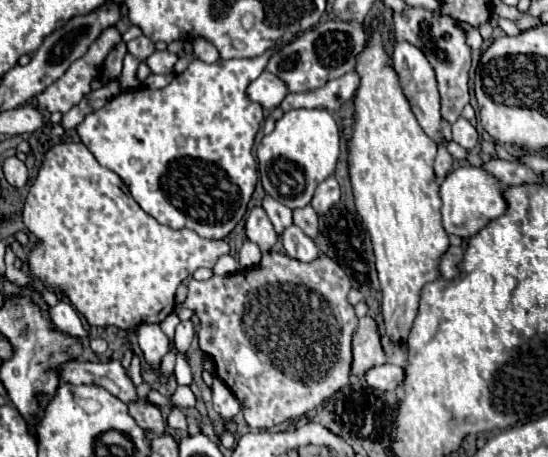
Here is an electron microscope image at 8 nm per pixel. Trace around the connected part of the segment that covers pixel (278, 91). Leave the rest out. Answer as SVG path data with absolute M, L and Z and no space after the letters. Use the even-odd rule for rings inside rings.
M262 72L256 80L250 82L250 86L246 88L246 94L252 102L258 102L262 108L276 108L284 96L288 94L286 84L282 84L282 80L278 80L278 76L270 74L270 72Z

